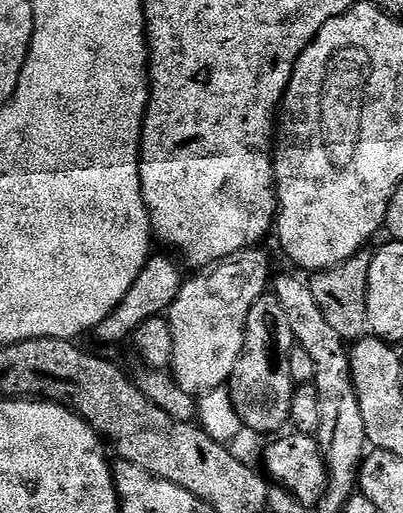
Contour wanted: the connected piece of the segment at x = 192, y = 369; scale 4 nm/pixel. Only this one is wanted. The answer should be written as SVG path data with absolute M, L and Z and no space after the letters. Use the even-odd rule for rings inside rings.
M249 248L232 259L226 259L204 271L198 272L184 282L179 295L169 308L168 318L173 340L173 364L171 372L179 387L191 396L200 398L213 389L220 389L228 382L235 371L235 363L239 363L239 355L243 351L243 339L247 327L247 315L251 307L255 307L255 299L259 299L271 285L269 273L269 257L260 253L260 248Z

